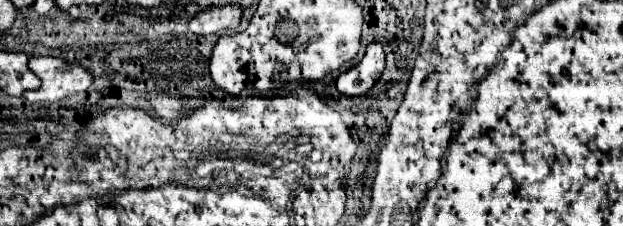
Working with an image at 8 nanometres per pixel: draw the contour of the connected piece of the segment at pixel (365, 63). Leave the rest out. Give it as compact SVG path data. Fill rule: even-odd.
M368 44L364 58L356 66L352 66L344 74L340 74L336 80L336 86L342 94L348 94L348 96L366 94L378 82L382 70L384 70L382 46L380 44Z

